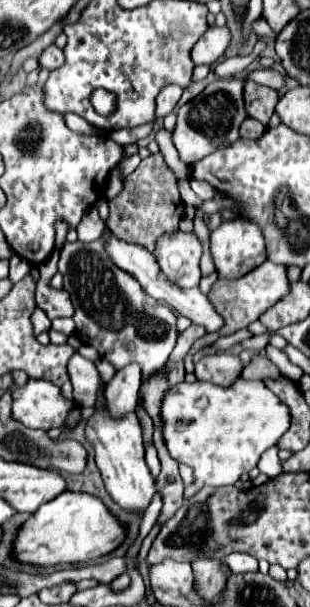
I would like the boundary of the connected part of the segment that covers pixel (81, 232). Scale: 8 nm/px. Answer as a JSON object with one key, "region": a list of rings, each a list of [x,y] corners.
{"region":[[[90,207],[88,213],[84,213],[84,217],[82,217],[76,231],[78,231],[78,239],[84,241],[84,243],[90,243],[90,241],[94,241],[94,239],[98,239],[102,235],[104,221],[100,219],[96,207]]]}

